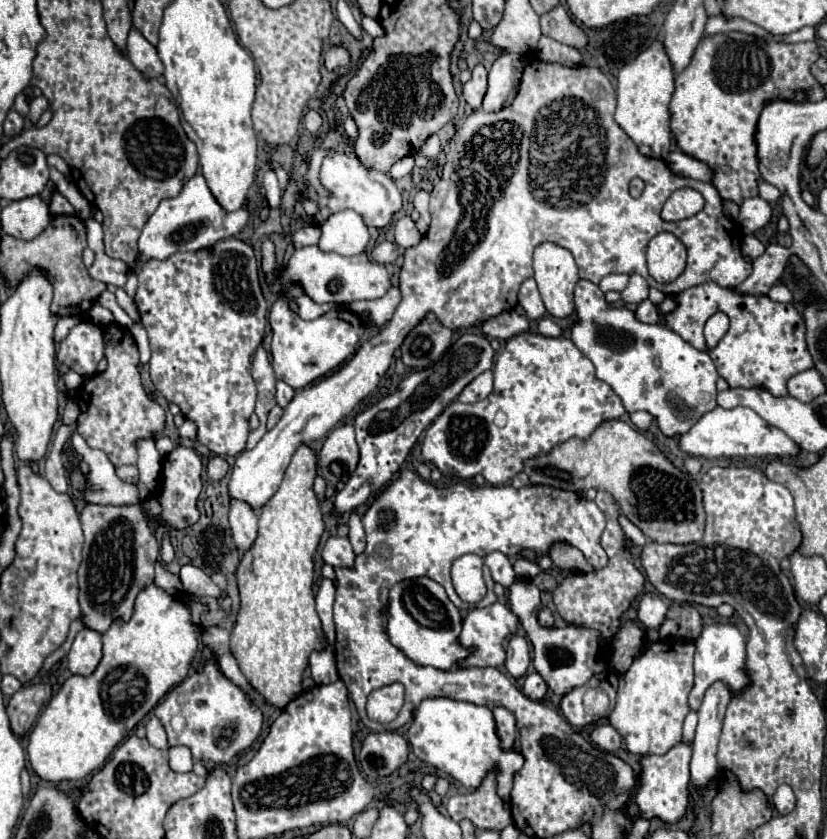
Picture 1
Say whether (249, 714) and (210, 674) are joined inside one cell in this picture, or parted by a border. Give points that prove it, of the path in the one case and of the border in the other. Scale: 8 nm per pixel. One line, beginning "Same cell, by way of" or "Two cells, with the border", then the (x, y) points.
Same cell, by way of (238, 713)

